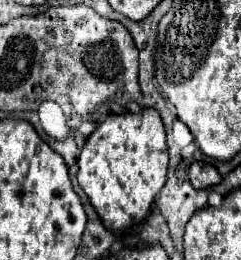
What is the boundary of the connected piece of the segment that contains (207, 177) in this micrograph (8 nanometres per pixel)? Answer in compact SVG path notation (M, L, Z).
M195 161L189 167L189 181L195 189L207 189L211 185L217 185L221 181L221 175L211 163Z

